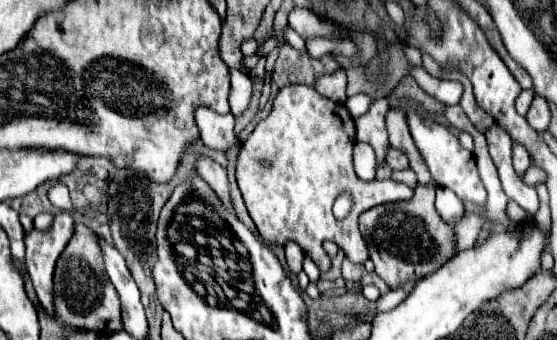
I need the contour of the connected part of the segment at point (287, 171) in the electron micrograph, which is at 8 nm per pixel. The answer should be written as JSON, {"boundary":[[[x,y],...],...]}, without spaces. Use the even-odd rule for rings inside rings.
{"boundary":[[[288,85],[282,87],[274,99],[270,115],[256,125],[256,129],[250,133],[250,137],[242,143],[236,159],[236,181],[238,189],[242,193],[242,199],[246,203],[246,209],[260,233],[260,237],[268,243],[284,247],[288,241],[294,241],[300,245],[304,255],[314,259],[318,269],[326,273],[332,267],[332,259],[324,251],[324,241],[334,241],[344,255],[356,263],[362,265],[368,259],[368,249],[366,243],[358,231],[358,215],[376,207],[384,205],[390,201],[408,201],[412,199],[414,191],[398,183],[394,179],[384,179],[384,181],[360,181],[352,169],[352,147],[356,141],[356,131],[354,131],[354,121],[350,113],[346,111],[344,105],[334,103],[322,95],[318,95],[312,87],[304,85]],[[342,193],[348,193],[354,201],[350,213],[342,219],[336,221],[332,215],[332,205],[334,199]]]}

